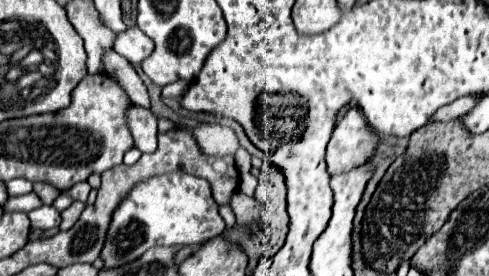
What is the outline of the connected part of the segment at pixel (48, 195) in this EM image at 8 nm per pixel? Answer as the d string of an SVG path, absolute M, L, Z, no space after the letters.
M36 182L34 184L34 192L38 192L38 196L44 200L44 204L52 204L54 198L60 194L52 184L48 182Z

